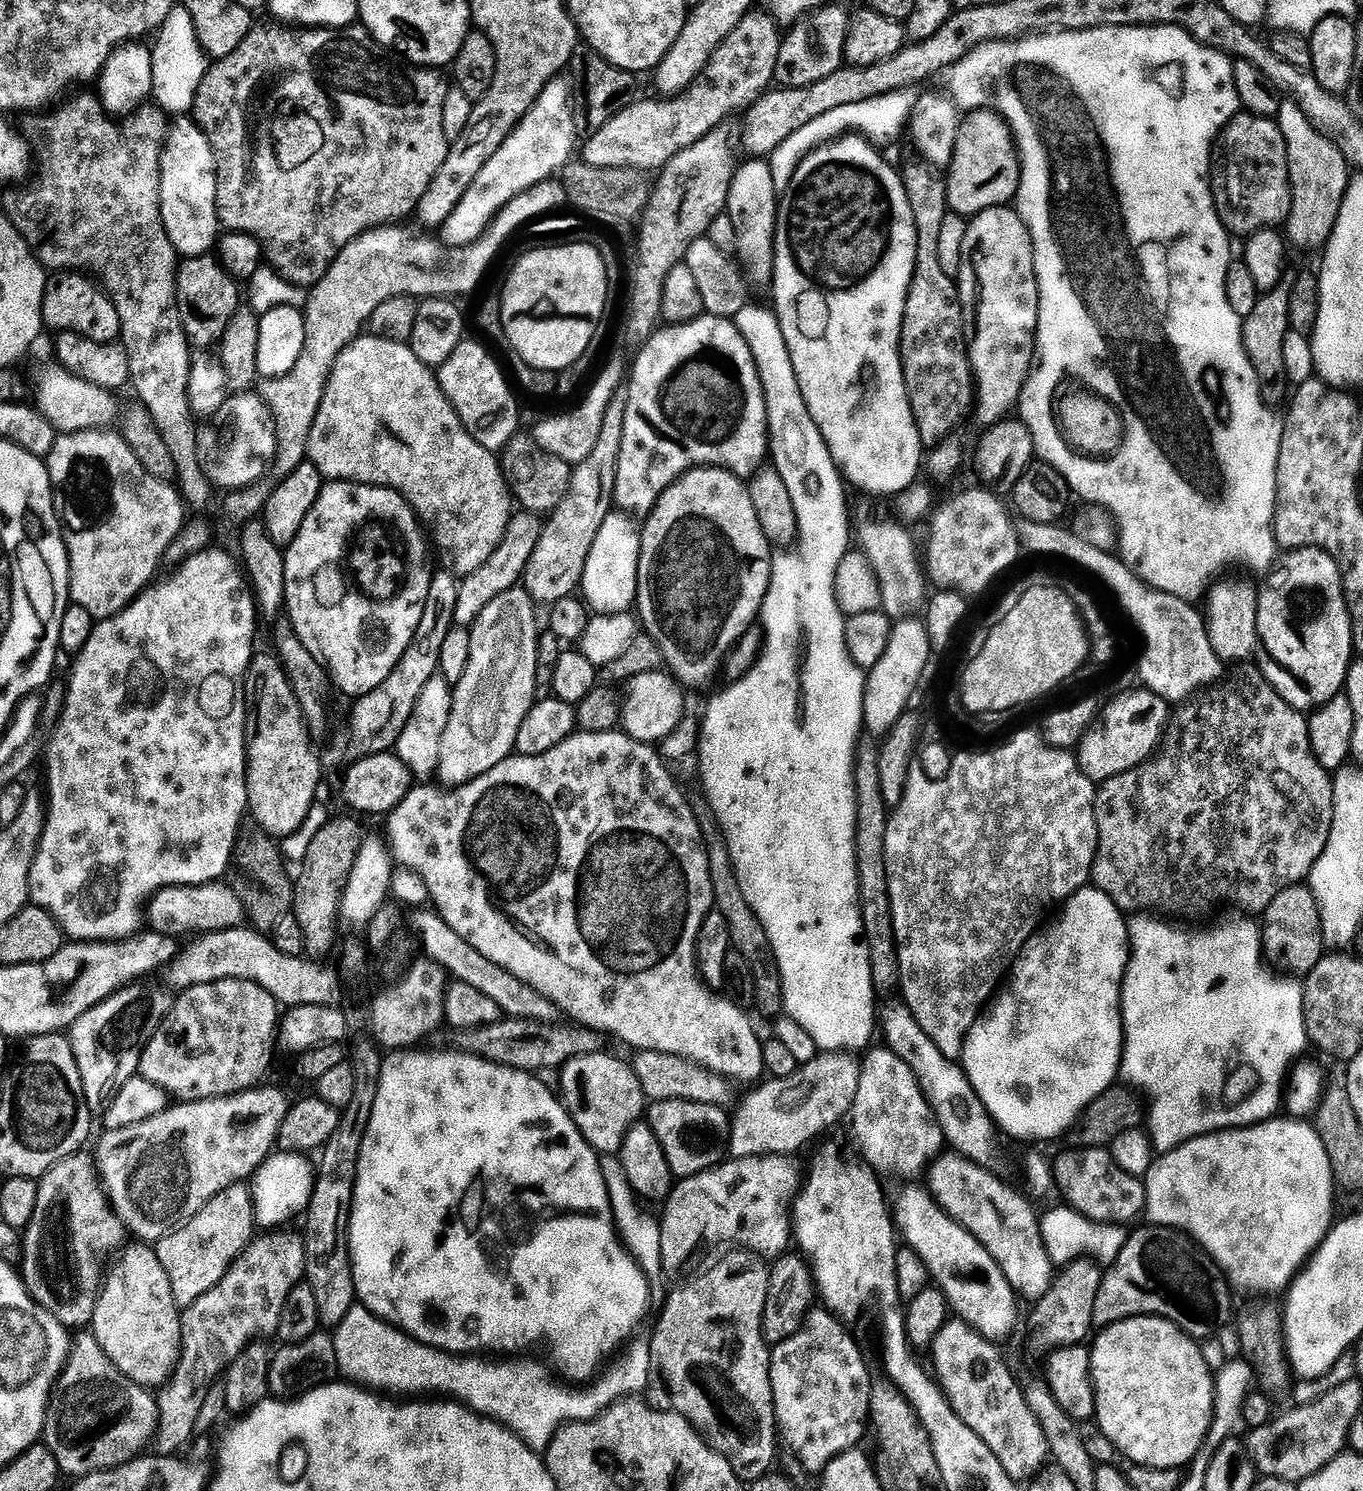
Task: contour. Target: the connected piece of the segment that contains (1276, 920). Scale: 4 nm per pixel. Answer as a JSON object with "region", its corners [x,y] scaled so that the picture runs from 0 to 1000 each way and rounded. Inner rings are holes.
{"region":[[[952,592],[941,597],[941,600],[938,600],[938,602],[935,602],[935,605],[932,605],[930,610],[927,612],[926,617],[926,638],[928,645],[937,653],[947,653],[951,656],[959,655],[973,640],[971,622],[968,618],[968,606],[964,602],[962,595]]]}

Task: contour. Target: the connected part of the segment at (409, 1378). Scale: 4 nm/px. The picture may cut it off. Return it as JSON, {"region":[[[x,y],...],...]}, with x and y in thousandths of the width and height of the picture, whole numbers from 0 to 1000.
{"region":[[[261,875],[257,878],[250,888],[246,891],[244,899],[246,907],[248,910],[249,921],[252,925],[267,931],[270,930],[278,933],[288,932],[293,935],[318,934],[315,935],[339,941],[346,947],[369,955],[394,975],[401,973],[404,967],[415,955],[436,952],[453,939],[469,934],[467,933],[473,930],[474,920],[475,918],[477,918],[473,910],[472,911],[462,911],[459,914],[455,913],[450,915],[434,930],[424,932],[406,928],[401,919],[392,912],[365,911],[364,911],[365,913],[360,913],[359,910],[357,909],[337,909],[334,907],[326,907],[322,904],[314,903],[311,901],[307,901],[305,898],[290,889],[274,882],[270,877],[265,875]]]}

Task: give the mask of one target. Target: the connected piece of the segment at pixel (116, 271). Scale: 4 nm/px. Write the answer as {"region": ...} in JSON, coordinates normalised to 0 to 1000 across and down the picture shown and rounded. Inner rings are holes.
{"region":[[[70,64],[59,64],[56,67],[53,67],[51,70],[45,71],[42,75],[38,75],[36,78],[26,76],[23,78],[23,81],[16,86],[16,91],[20,95],[22,100],[23,107],[25,108],[25,117],[20,121],[18,126],[12,125],[10,129],[6,129],[3,131],[1,141],[7,146],[7,149],[15,156],[15,158],[21,163],[21,166],[26,172],[27,174],[35,181],[65,181],[67,180],[67,184],[75,191],[77,196],[82,200],[82,204],[87,208],[88,214],[88,225],[91,234],[94,235],[95,240],[95,256],[96,260],[100,260],[100,263],[103,265],[102,270],[108,274],[112,279],[112,282],[116,286],[116,288],[120,292],[122,299],[125,299],[125,305],[128,307],[129,313],[129,322],[131,323],[131,329],[134,333],[150,333],[150,325],[153,323],[150,319],[148,314],[145,311],[145,304],[144,304],[144,291],[145,284],[143,284],[142,277],[138,271],[138,257],[140,254],[140,248],[142,245],[142,234],[138,229],[138,225],[135,223],[135,219],[132,215],[132,209],[129,207],[129,183],[131,182],[131,170],[129,166],[125,162],[125,160],[120,154],[120,150],[117,146],[117,107],[120,103],[120,95],[123,93],[125,85],[124,78],[120,72],[117,71],[103,71],[96,76],[90,78],[91,84],[87,86],[84,83],[83,78],[76,74],[76,70],[73,69]]]}

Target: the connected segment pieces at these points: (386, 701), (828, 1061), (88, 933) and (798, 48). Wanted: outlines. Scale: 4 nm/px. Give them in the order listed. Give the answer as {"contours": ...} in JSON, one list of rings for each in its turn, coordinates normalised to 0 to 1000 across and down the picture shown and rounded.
{"contours":[[[[325,382],[316,386],[315,398],[311,405],[320,405],[317,410],[320,410],[320,416],[317,416],[317,421],[311,421],[311,418],[307,418],[304,428],[298,436],[298,439],[288,449],[287,452],[281,456],[280,459],[276,461],[267,467],[263,467],[257,479],[257,494],[258,499],[253,504],[254,512],[258,512],[261,510],[273,507],[274,505],[287,504],[294,491],[296,490],[307,468],[315,456],[322,451],[324,433],[328,425],[334,418],[334,409],[337,401],[337,391],[331,383]]],[[[602,705],[599,708],[599,710],[594,713],[588,714],[584,719],[575,722],[569,723],[568,724],[561,724],[558,725],[544,740],[541,746],[538,746],[536,757],[535,757],[535,775],[538,777],[543,777],[544,776],[561,775],[561,775],[583,775],[584,772],[588,771],[591,767],[594,767],[599,762],[602,761],[605,758],[613,755],[618,749],[619,751],[624,746],[627,736],[629,736],[629,726],[631,725],[631,714],[629,711],[627,711],[624,706],[622,706],[606,706]]],[[[147,369],[139,372],[139,376],[124,388],[122,392],[109,394],[103,398],[90,410],[81,413],[79,416],[73,416],[68,421],[66,425],[66,431],[55,441],[56,446],[53,448],[53,454],[50,456],[50,467],[47,469],[47,478],[44,480],[44,489],[38,494],[38,500],[35,502],[35,530],[34,529],[34,549],[32,551],[32,558],[30,559],[29,567],[24,577],[23,583],[21,586],[21,602],[23,606],[28,609],[33,609],[41,619],[44,620],[45,625],[53,632],[87,632],[93,630],[102,626],[103,617],[106,616],[107,606],[120,596],[131,596],[136,593],[154,593],[162,590],[161,588],[169,579],[169,573],[174,570],[176,550],[182,545],[182,531],[180,530],[180,516],[182,516],[182,506],[180,506],[180,492],[183,488],[183,475],[179,473],[180,470],[180,454],[182,447],[185,446],[186,435],[185,429],[188,427],[188,416],[189,416],[189,408],[186,402],[183,392],[180,384],[173,382],[167,382],[170,380],[169,371],[163,371],[160,369]]],[[[605,3],[602,6],[599,6],[595,9],[589,15],[583,16],[574,25],[573,27],[572,39],[569,42],[569,53],[569,54],[576,59],[585,59],[596,57],[602,54],[605,54],[606,51],[613,48],[619,43],[619,34],[621,28],[621,23],[622,22],[622,14],[624,13],[623,9],[618,6]]]]}

